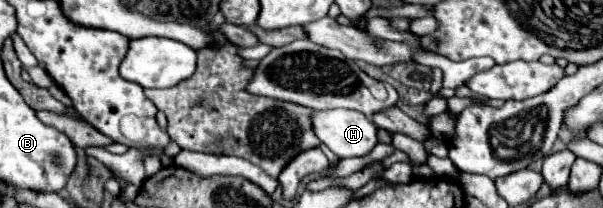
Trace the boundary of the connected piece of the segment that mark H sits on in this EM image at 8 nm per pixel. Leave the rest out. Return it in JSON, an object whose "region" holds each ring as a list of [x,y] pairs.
{"region":[[[316,111],[312,123],[320,141],[340,159],[368,155],[378,143],[378,127],[360,111]]]}

